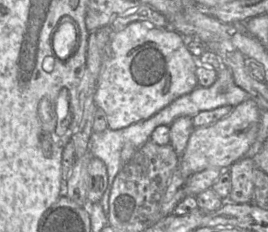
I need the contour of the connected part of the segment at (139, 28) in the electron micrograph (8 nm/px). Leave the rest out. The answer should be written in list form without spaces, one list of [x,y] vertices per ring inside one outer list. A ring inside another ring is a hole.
[[[132,22],[121,30],[114,31],[105,47],[104,69],[95,91],[94,101],[104,111],[108,128],[119,130],[146,120],[165,108],[178,97],[198,87],[195,70],[199,65],[185,45],[185,38],[171,27],[158,28],[143,22]]]

